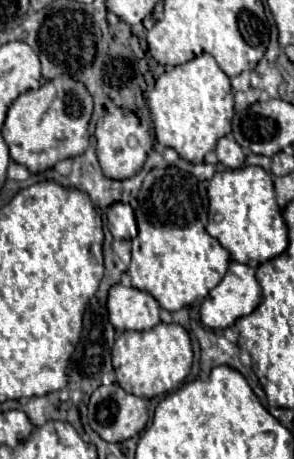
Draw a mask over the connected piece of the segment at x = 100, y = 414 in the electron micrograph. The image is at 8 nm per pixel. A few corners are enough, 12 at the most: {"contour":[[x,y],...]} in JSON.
{"contour":[[117,382],[89,400],[89,426],[107,442],[137,436],[149,412]]}

